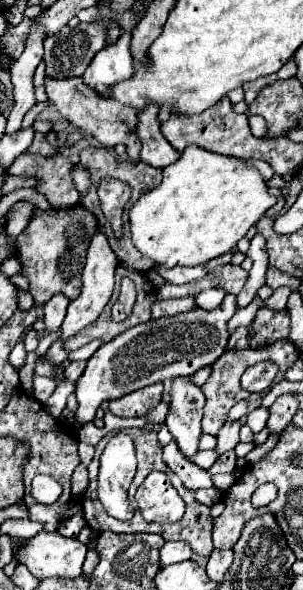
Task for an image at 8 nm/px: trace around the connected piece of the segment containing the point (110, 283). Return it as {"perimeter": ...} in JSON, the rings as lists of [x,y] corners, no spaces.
{"perimeter":[[[96,229],[96,233],[90,239],[90,245],[88,245],[88,257],[86,257],[86,265],[84,265],[84,271],[82,271],[82,283],[84,283],[82,285],[82,293],[80,293],[78,299],[74,299],[68,305],[68,313],[66,313],[66,319],[64,319],[62,329],[60,329],[62,335],[52,343],[52,347],[44,355],[44,359],[50,365],[60,365],[62,361],[66,361],[68,359],[68,351],[64,349],[66,339],[74,337],[78,331],[82,331],[84,327],[92,325],[100,317],[100,313],[104,311],[104,307],[110,301],[110,295],[114,291],[114,269],[116,269],[116,265],[118,265],[118,259],[114,255],[114,251],[110,249],[106,235],[100,229]]]}

